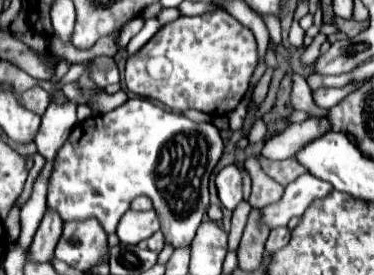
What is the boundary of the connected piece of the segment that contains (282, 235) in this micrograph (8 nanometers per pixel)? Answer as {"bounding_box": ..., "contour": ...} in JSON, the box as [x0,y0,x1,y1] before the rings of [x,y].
{"bounding_box":[266,225,290,253],"contour":[[[284,225],[284,227],[276,227],[276,229],[270,233],[268,241],[266,241],[266,251],[268,251],[268,253],[276,253],[278,249],[282,249],[282,247],[288,243],[288,239],[290,239],[288,227],[286,227],[286,225]]]}

